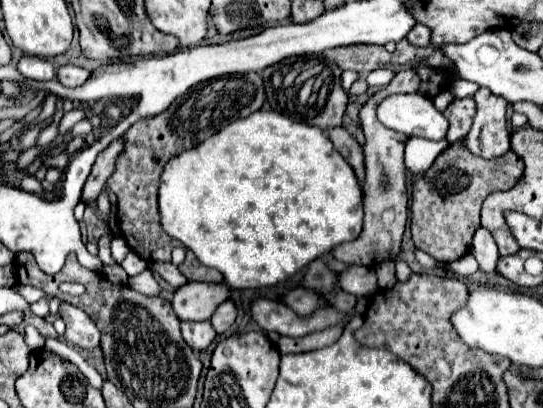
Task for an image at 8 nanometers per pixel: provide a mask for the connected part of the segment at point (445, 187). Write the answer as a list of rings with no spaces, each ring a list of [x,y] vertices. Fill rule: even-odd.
[[[461,142],[451,144],[423,178],[413,180],[411,232],[419,250],[433,256],[437,262],[455,262],[469,254],[473,234],[481,226],[481,204],[497,190],[509,190],[523,176],[523,160],[515,152],[507,152],[499,160],[485,160],[461,148]]]

